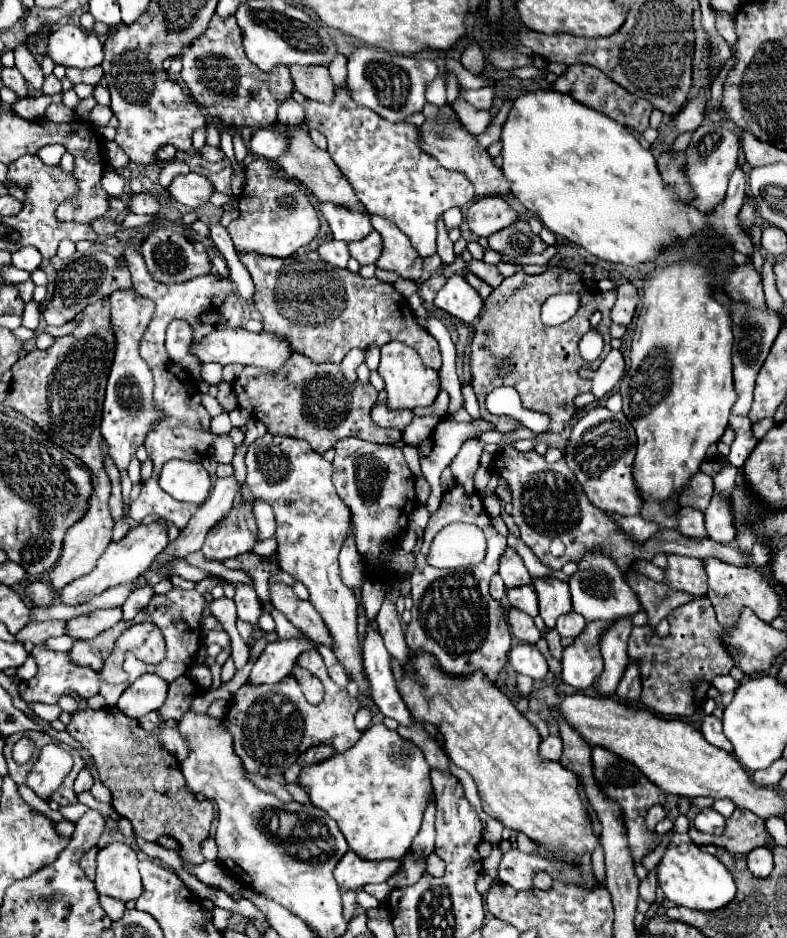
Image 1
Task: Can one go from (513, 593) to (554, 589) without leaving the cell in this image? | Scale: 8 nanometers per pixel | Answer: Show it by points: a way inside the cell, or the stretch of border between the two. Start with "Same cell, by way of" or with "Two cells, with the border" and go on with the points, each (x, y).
Two cells, with the border (532, 583), (538, 595), (539, 615)

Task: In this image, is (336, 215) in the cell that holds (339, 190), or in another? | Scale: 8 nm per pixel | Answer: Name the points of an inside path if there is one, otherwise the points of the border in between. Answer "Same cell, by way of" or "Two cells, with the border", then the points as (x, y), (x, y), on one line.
Two cells, with the border (320, 203), (332, 203), (335, 205), (342, 205), (344, 208), (350, 209), (351, 211), (367, 213)

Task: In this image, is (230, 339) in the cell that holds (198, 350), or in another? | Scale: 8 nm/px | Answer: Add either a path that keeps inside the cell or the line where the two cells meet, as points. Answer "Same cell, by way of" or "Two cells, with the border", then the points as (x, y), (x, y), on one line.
Same cell, by way of (219, 337)

